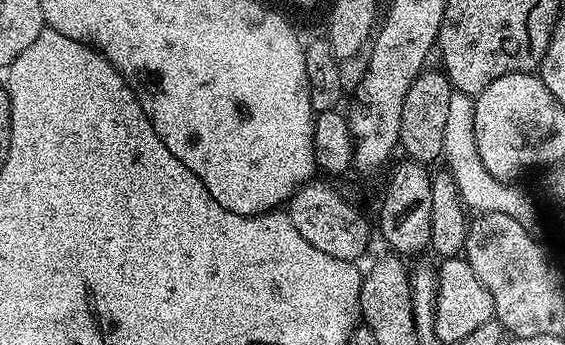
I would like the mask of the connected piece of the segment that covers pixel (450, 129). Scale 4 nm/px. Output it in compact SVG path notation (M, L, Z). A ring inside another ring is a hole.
M454 92L450 96L448 115L446 115L446 140L444 141L443 161L450 167L458 184L460 199L469 211L489 214L502 212L506 216L514 216L523 226L531 227L536 218L536 210L532 202L519 190L519 185L509 184L490 176L486 164L482 164L482 156L478 156L478 144L474 144L474 98L470 94Z

